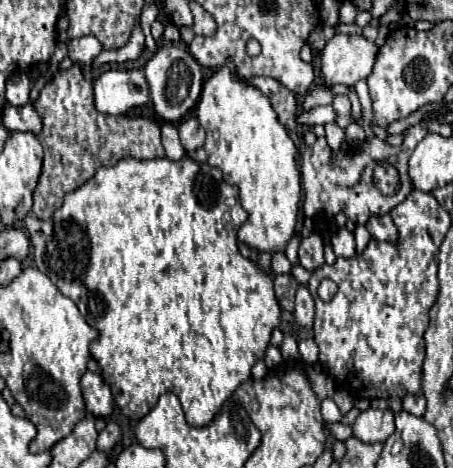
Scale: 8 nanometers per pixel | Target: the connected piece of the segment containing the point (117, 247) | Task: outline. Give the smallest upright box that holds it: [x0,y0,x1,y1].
[23,157,281,427]

